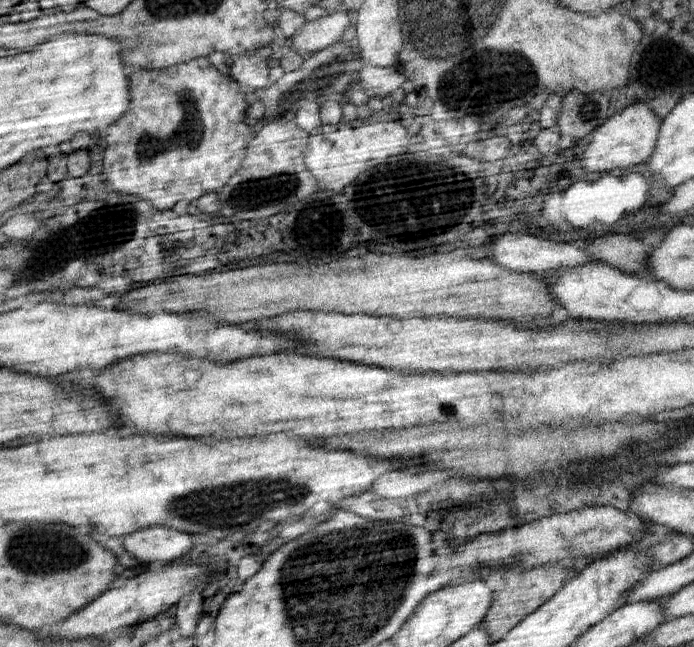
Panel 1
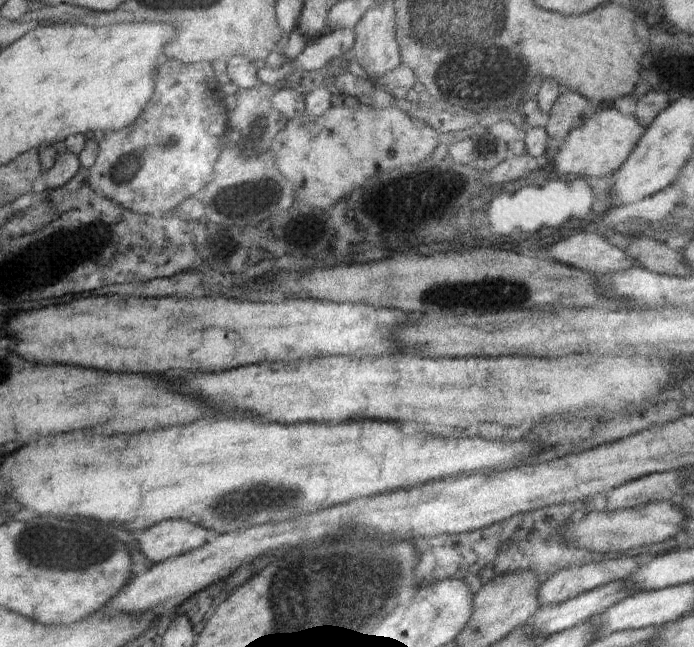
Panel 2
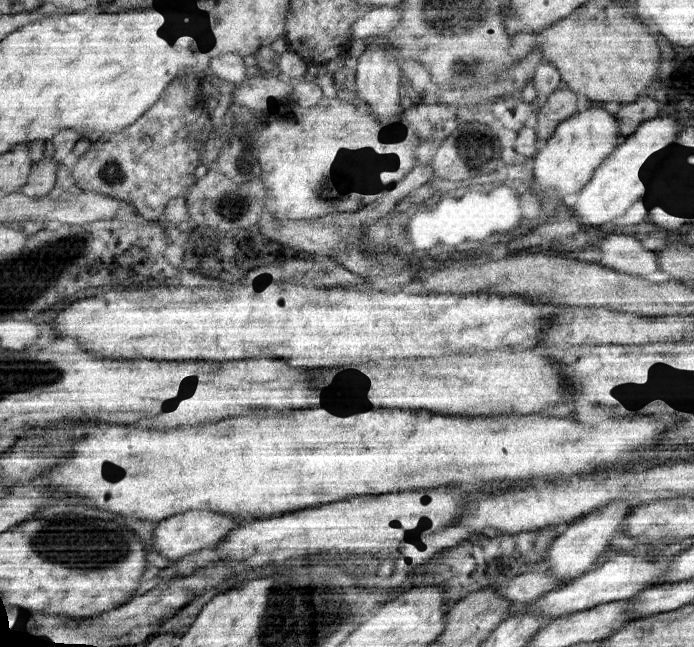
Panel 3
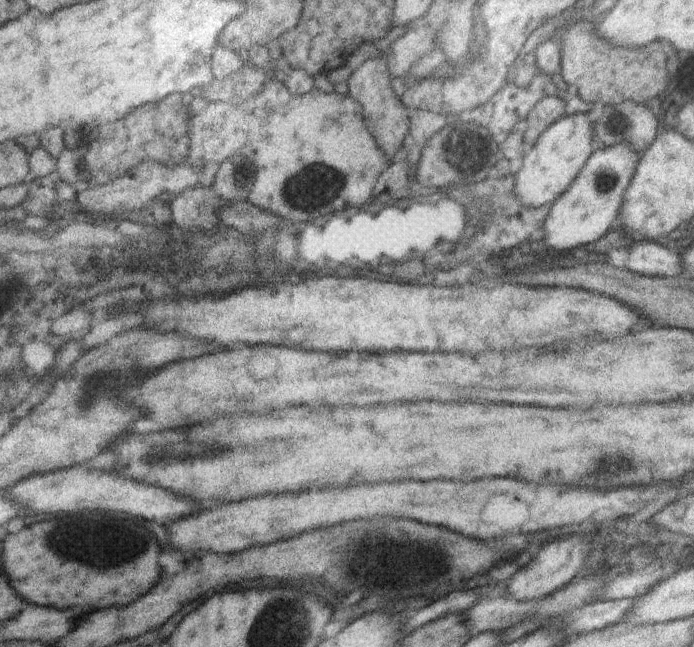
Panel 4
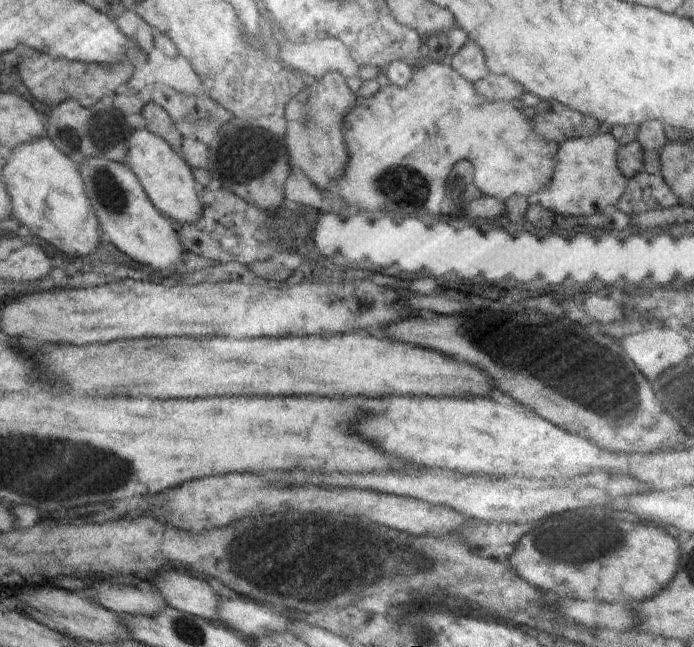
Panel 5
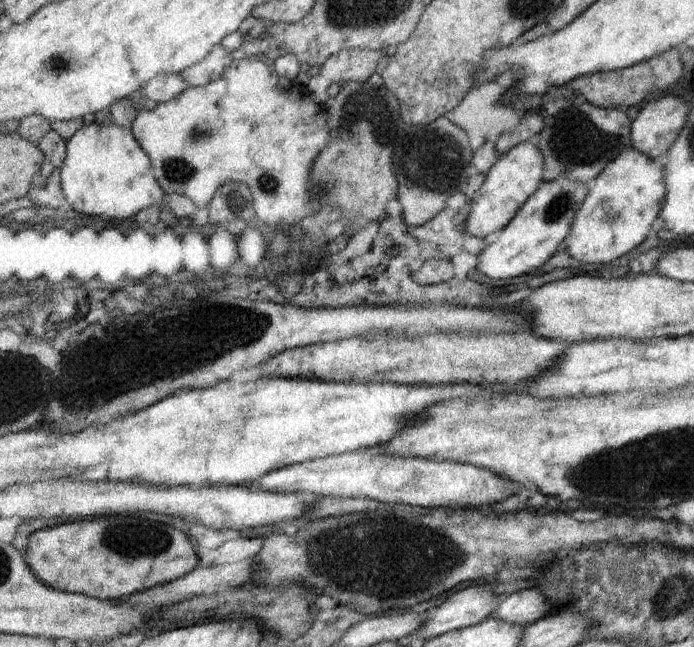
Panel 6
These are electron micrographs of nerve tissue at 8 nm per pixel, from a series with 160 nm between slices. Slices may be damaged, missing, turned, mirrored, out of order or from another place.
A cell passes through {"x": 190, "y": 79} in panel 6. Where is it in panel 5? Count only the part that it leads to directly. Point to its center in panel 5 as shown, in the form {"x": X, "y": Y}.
{"x": 468, "y": 62}

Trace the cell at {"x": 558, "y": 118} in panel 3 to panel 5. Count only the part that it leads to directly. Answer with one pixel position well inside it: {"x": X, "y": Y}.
{"x": 155, "y": 119}

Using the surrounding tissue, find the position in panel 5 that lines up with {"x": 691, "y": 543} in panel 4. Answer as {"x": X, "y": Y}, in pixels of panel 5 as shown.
{"x": 2, "y": 543}

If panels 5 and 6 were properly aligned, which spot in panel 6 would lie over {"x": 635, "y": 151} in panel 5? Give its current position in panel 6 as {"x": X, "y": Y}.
{"x": 58, "y": 151}

